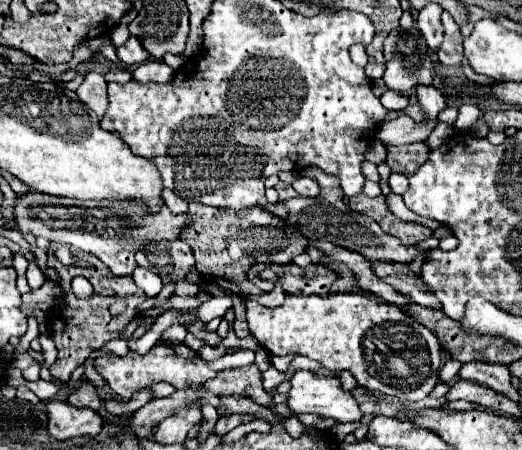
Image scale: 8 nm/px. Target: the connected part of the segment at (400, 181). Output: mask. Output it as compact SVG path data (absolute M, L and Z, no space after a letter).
M392 172L392 176L390 176L388 184L390 184L390 188L392 188L392 192L394 192L394 194L404 194L404 192L406 192L406 188L408 188L408 178L406 178L406 176L402 176L402 174Z

